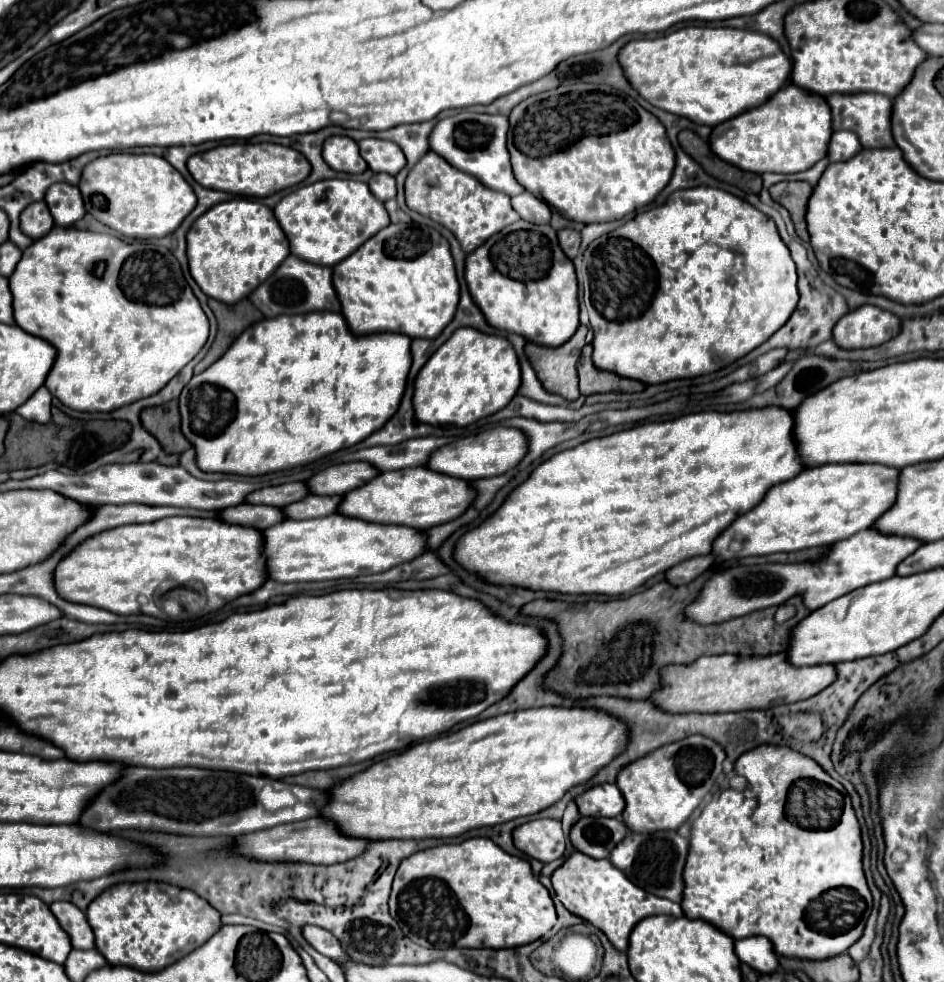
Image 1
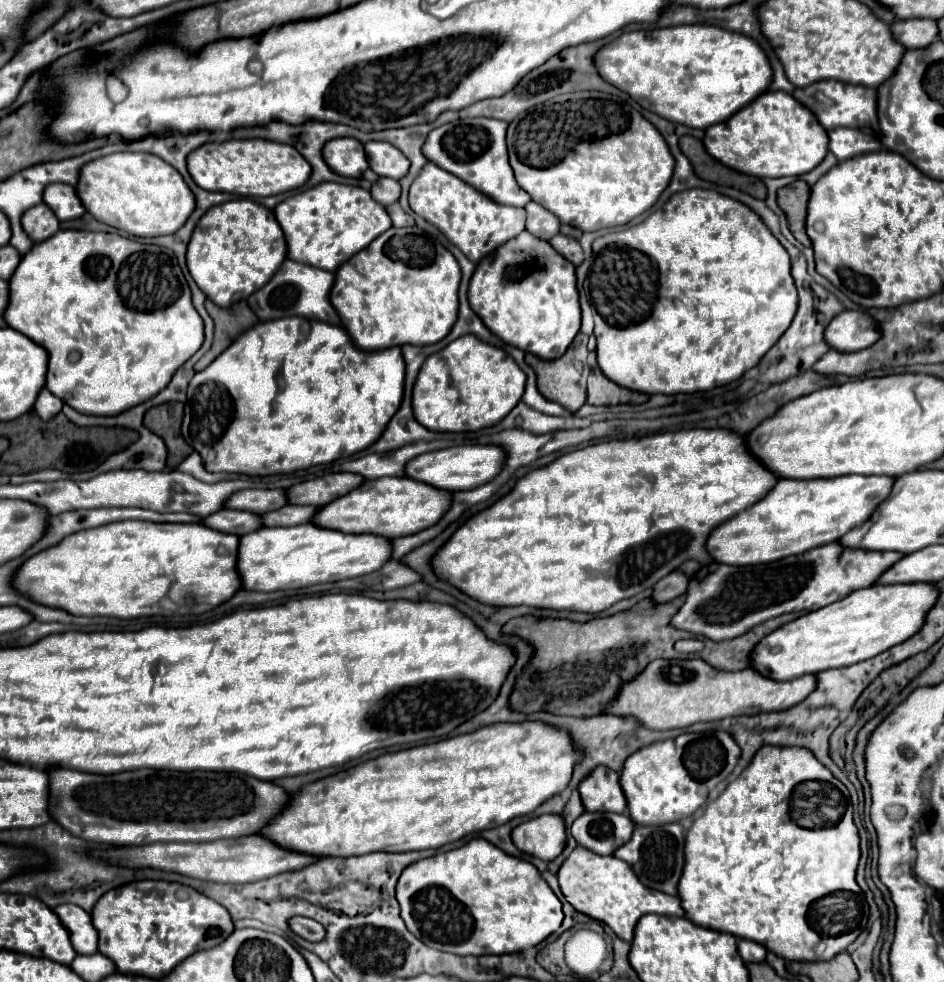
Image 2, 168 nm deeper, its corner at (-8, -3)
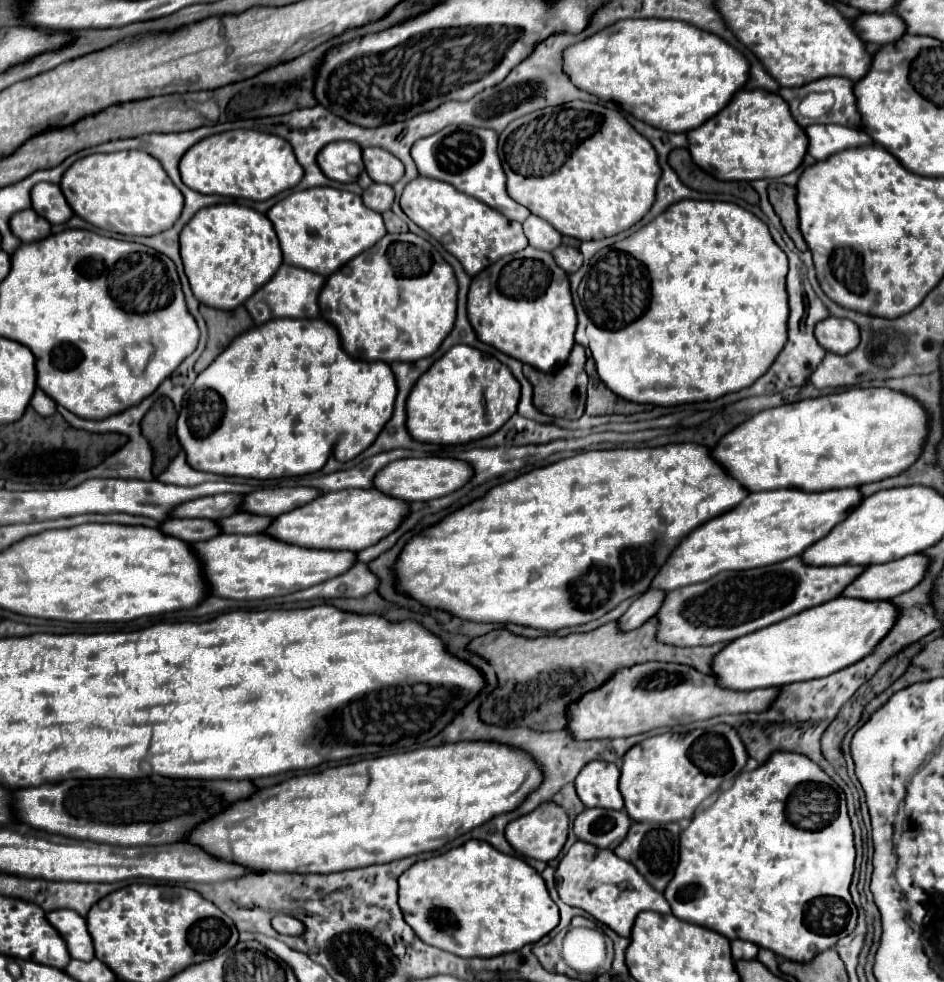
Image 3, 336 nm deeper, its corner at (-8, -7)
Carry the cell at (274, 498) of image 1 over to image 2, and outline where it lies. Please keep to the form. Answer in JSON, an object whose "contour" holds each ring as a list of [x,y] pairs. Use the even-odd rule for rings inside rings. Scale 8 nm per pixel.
{"contour":[[[241,490],[227,500],[227,508],[235,510],[247,510],[255,514],[273,512],[275,508],[285,506],[289,500],[285,496],[285,490]]]}

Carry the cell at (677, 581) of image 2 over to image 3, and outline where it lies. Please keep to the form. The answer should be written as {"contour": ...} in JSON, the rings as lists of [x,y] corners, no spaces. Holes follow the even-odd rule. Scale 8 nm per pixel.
{"contour":[[[647,590],[643,596],[639,596],[631,606],[629,610],[617,620],[617,626],[619,630],[635,630],[639,628],[643,622],[647,622],[653,612],[659,610],[659,604],[663,602],[665,598],[665,592],[659,592],[659,590]]]}

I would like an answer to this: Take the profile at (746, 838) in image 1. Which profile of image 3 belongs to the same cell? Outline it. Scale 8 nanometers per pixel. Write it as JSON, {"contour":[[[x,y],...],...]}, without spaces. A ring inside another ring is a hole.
{"contour":[[[791,752],[771,754],[757,770],[741,772],[733,786],[721,792],[713,806],[693,816],[691,824],[681,832],[679,864],[665,888],[673,914],[685,922],[715,928],[729,940],[747,940],[787,960],[809,962],[813,958],[811,946],[817,952],[833,948],[839,938],[853,932],[857,922],[857,908],[849,894],[855,846],[845,814],[843,790],[837,784],[833,786],[833,780],[813,760]]]}

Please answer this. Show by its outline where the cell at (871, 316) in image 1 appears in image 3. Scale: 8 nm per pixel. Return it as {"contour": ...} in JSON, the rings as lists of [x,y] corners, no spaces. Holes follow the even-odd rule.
{"contour":[[[829,316],[815,326],[817,342],[833,354],[849,354],[859,344],[859,328],[847,318]]]}

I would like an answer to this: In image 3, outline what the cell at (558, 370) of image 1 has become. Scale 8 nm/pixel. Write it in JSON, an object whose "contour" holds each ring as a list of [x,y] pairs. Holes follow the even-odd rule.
{"contour":[[[575,344],[575,350],[571,352],[571,356],[569,356],[567,364],[561,368],[561,372],[551,374],[549,378],[545,378],[539,370],[525,364],[523,374],[533,386],[533,406],[547,416],[581,418],[585,412],[585,398],[587,398],[587,374],[583,370],[585,370],[585,348],[579,344]]]}

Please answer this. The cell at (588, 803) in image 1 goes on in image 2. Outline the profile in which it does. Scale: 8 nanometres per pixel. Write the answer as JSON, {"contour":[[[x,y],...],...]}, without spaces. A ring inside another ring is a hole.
{"contour":[[[595,768],[589,778],[579,784],[579,794],[585,810],[591,812],[619,812],[627,810],[625,796],[617,772],[609,768]]]}

